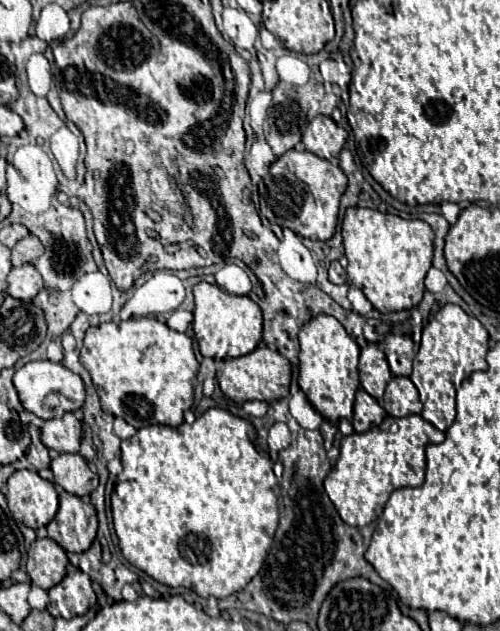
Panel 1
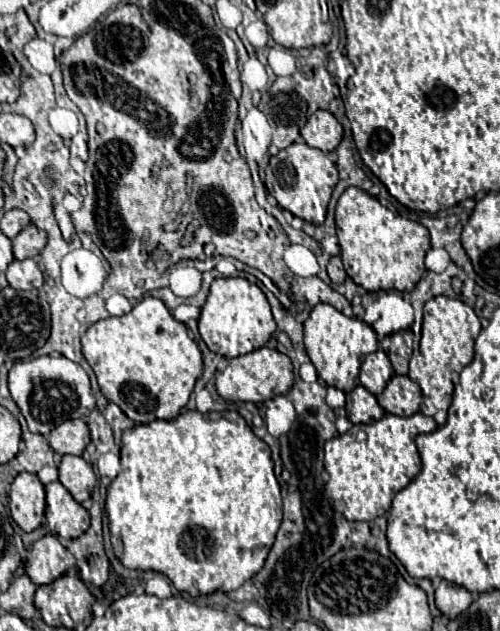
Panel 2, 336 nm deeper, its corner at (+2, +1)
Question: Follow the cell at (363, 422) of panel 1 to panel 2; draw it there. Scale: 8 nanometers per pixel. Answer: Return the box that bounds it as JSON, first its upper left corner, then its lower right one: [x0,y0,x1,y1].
[345,386,385,424]

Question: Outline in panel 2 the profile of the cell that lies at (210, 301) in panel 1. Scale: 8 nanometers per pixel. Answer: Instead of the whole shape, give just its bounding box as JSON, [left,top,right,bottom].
[199,278,277,358]

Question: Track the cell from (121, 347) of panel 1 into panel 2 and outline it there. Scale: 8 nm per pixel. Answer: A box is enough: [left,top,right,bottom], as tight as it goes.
[81,296,203,424]

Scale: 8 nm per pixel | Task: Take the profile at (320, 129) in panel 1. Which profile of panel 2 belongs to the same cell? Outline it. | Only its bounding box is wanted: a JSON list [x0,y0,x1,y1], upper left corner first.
[301,110,343,154]

